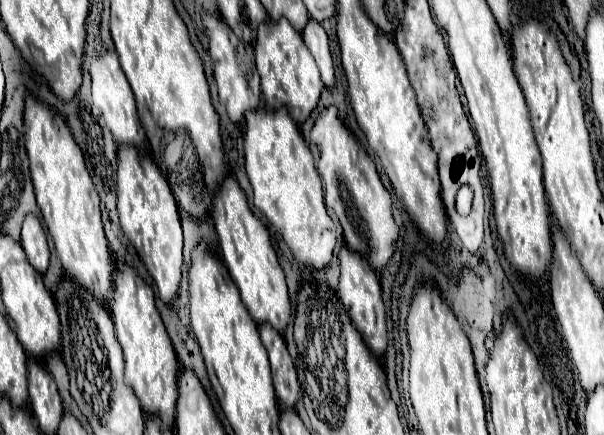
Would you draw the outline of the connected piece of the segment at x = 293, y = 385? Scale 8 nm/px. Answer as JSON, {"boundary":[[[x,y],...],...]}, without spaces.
{"boundary":[[[261,325],[259,333],[261,333],[261,341],[267,349],[269,361],[271,361],[277,399],[283,407],[293,409],[299,395],[301,395],[301,387],[299,387],[299,381],[297,381],[295,365],[293,365],[289,351],[285,347],[285,341],[283,341],[281,335],[277,335],[277,331],[273,331],[273,327]]]}

